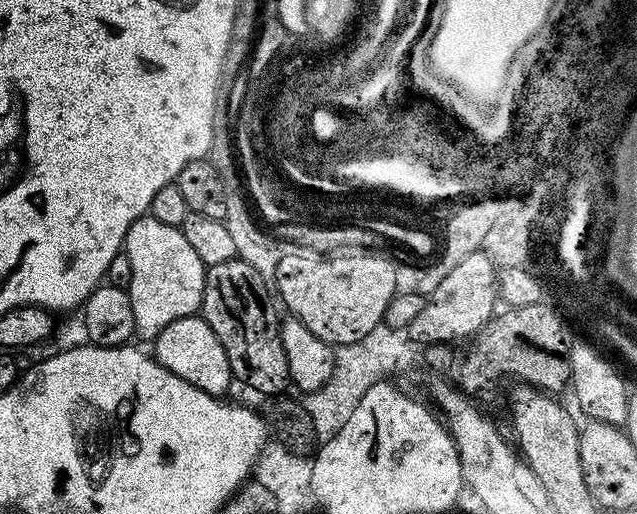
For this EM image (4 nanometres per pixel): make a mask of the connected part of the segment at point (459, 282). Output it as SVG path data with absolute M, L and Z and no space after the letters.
M483 250L468 255L424 301L422 313L406 328L410 338L422 344L451 343L471 339L492 318L498 307L498 268Z

